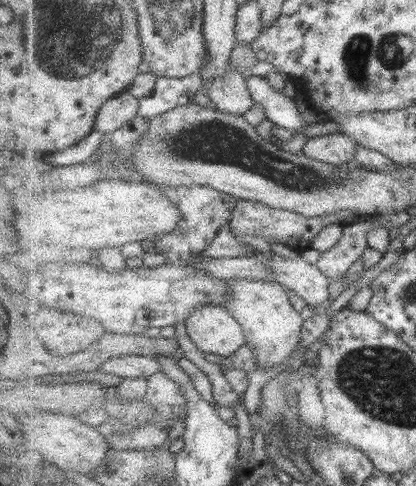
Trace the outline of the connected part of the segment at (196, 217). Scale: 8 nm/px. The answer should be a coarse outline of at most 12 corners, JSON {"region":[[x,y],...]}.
{"region":[[198,184],[163,190],[181,210],[152,241],[174,265],[206,250],[239,199]]}

